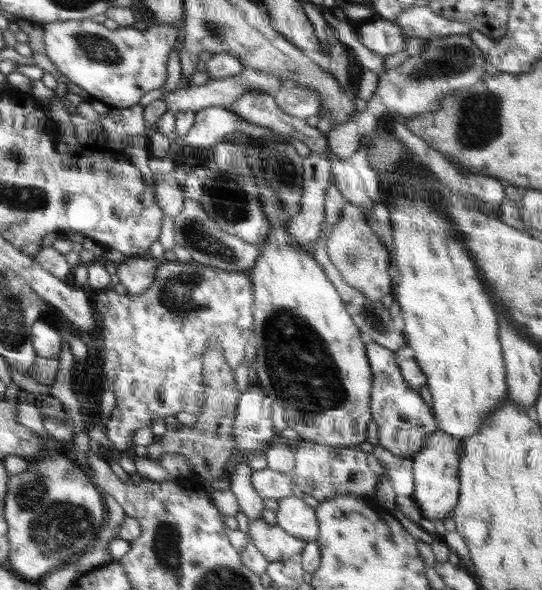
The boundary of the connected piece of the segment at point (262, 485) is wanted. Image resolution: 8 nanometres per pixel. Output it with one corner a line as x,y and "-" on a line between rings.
268,467
254,470
251,474
251,483
263,499
271,498
278,501
293,494
294,482
291,477

